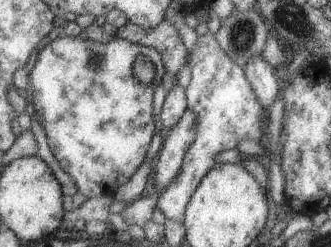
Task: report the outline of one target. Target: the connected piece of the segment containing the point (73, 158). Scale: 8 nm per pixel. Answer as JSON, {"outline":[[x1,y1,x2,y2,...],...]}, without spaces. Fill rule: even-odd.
{"outline":[[83,35,75,38,57,37,37,53,34,65,28,74,27,84,38,124,43,128,46,142,60,168,71,176,77,192,86,199,105,195,116,197,118,188,143,162,154,129,151,96,160,84,164,71,157,50,133,44,116,36,105,43,92,41],[139,54,147,56,154,66,154,77,147,85,139,83,132,72,133,62]]}

